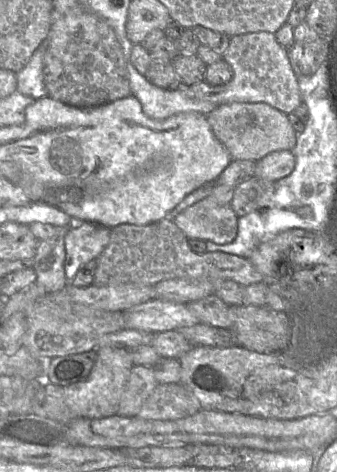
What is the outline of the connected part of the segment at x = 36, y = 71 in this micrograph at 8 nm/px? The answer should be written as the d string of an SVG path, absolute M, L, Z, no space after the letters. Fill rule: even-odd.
M41 44L28 63L18 72L16 91L33 97L35 100L48 95L43 79L43 59L45 44Z

